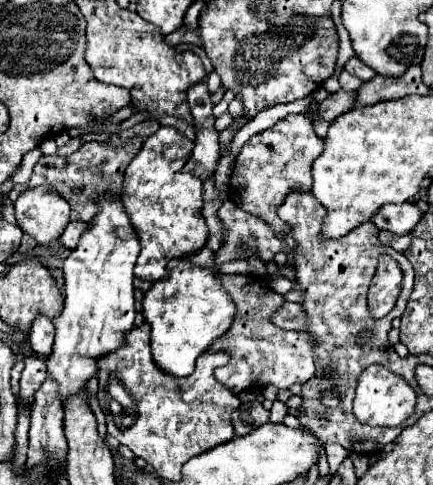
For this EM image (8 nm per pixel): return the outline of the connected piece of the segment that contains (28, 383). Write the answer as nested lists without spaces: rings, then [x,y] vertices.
[[[35,352],[25,356],[25,370],[21,374],[21,394],[19,398],[27,404],[33,402],[33,394],[39,390],[41,382],[45,380],[47,368],[45,368],[45,360],[39,358]]]

